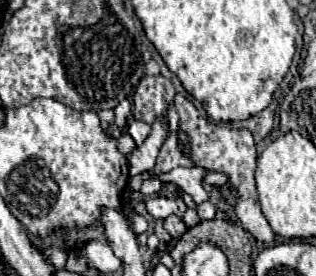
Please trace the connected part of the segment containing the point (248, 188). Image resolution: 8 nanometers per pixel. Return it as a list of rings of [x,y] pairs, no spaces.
[[[180,94],[174,98],[174,106],[176,106],[178,114],[180,114],[180,128],[184,132],[188,132],[190,138],[192,138],[190,158],[194,160],[194,164],[202,166],[206,170],[228,174],[230,176],[230,184],[238,192],[236,218],[240,220],[242,228],[246,232],[250,232],[258,242],[272,242],[274,240],[274,232],[272,232],[268,220],[264,218],[264,214],[260,210],[260,202],[258,202],[258,194],[256,194],[256,182],[254,182],[256,144],[254,144],[252,134],[248,130],[236,130],[236,128],[214,124],[212,120],[200,116],[198,110],[194,108],[194,104],[190,100],[186,100],[184,96],[180,96]]]

